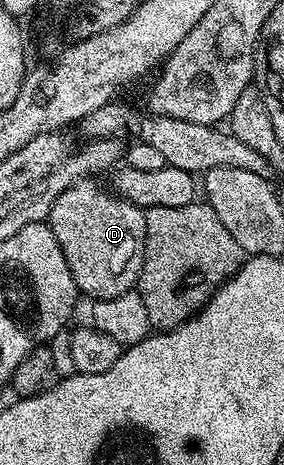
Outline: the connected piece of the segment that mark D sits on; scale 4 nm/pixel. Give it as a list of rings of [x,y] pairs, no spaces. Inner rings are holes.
[[[86,178],[75,181],[69,189],[63,190],[55,198],[47,219],[50,230],[55,234],[55,242],[59,242],[63,250],[63,258],[71,270],[78,293],[82,297],[90,296],[90,301],[93,302],[110,300],[119,294],[136,289],[137,279],[143,270],[145,235],[147,234],[146,209],[114,194],[108,187],[100,188],[96,182],[96,179]]]

